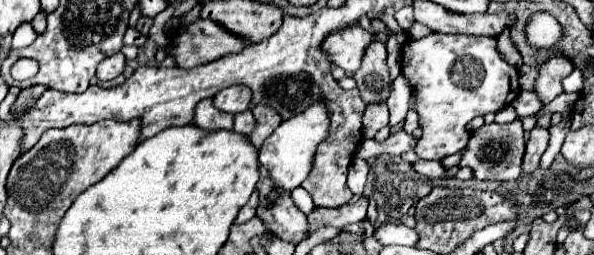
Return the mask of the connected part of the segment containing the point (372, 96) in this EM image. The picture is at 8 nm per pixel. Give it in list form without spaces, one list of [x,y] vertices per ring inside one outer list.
[[[374,39],[362,57],[360,69],[354,73],[356,87],[364,103],[386,101],[392,89],[392,81],[386,65],[386,45],[380,39]]]

